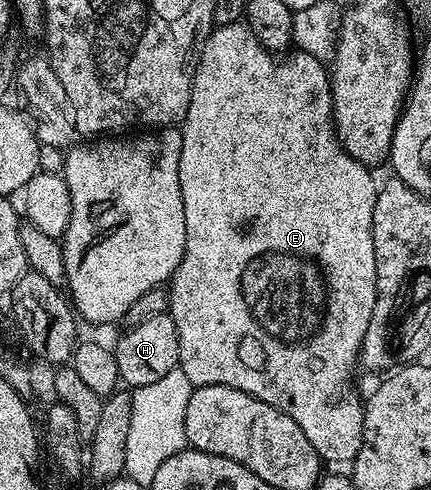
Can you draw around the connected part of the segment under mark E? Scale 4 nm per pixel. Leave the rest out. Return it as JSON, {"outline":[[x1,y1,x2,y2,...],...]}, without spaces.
{"outline":[[244,23,219,25,209,34,197,60,197,70,191,83,189,106,184,121,180,122,181,154,179,155,179,187,185,216,185,250,179,267,167,282,169,318,179,331,179,367,194,385,222,385,235,387,263,403,271,403,279,411,291,415,299,423,303,435,311,439,311,447,322,462,352,461,363,447,362,398,353,394,349,376,359,365,363,335,375,302,375,243,373,216,379,181,372,177,370,166,356,161,337,139,333,120,333,90,331,77,323,61,315,55,294,52,290,61,276,61,274,54,262,47,259,39]]}

